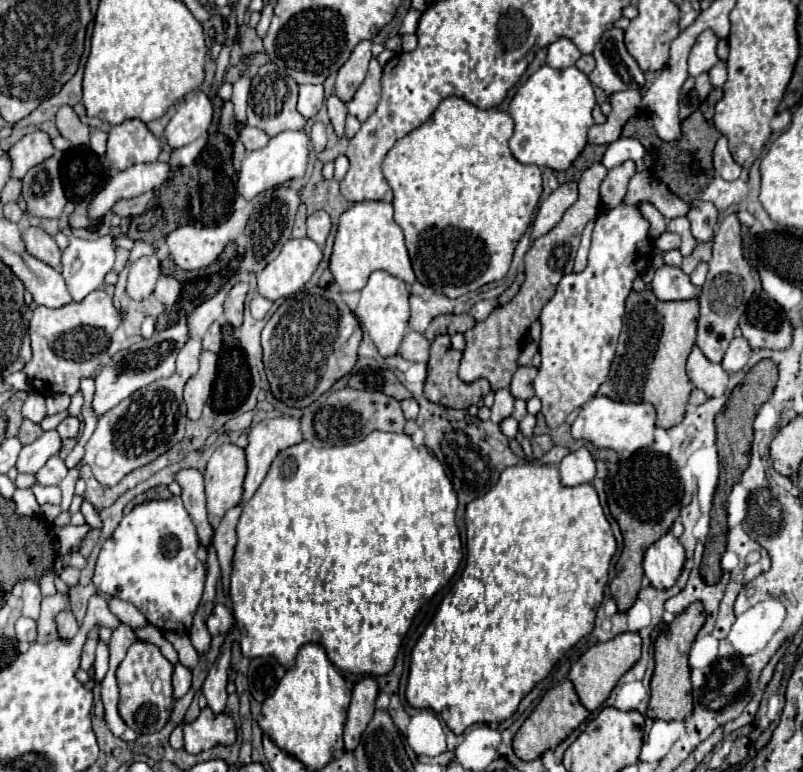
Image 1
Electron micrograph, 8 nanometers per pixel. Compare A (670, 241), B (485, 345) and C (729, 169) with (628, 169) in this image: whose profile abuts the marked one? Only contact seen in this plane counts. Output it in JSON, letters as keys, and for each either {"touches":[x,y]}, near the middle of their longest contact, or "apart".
{"A":"apart","B":{"touches":[600,198]},"C":"apart"}

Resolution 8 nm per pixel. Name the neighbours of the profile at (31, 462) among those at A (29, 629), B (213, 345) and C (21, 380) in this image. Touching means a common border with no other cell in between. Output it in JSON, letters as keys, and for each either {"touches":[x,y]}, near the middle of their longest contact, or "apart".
{"A":"apart","B":"apart","C":"apart"}

